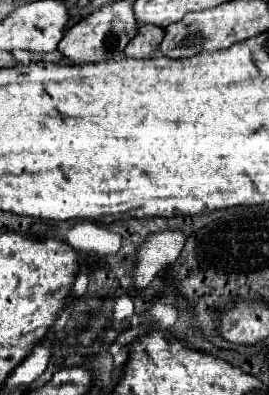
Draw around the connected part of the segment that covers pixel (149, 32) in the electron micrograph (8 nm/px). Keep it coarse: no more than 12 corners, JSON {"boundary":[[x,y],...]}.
{"boundary":[[141,26],[127,44],[129,58],[149,58],[161,44],[165,28]]}

